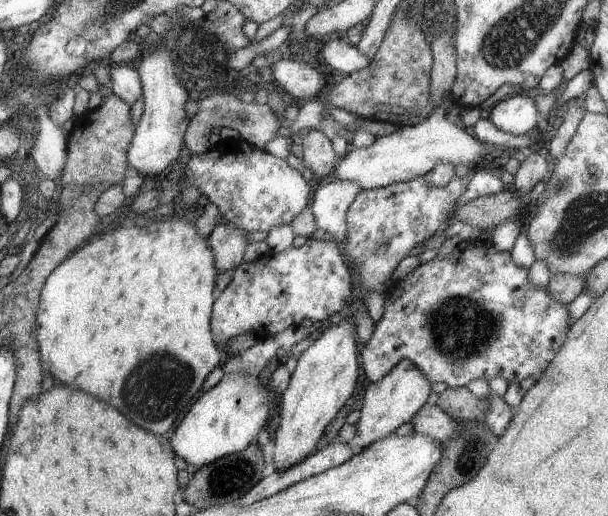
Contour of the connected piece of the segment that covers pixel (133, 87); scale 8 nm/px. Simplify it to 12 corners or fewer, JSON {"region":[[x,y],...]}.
{"region":[[111,65],[109,88],[130,104],[144,89],[138,69]]}

